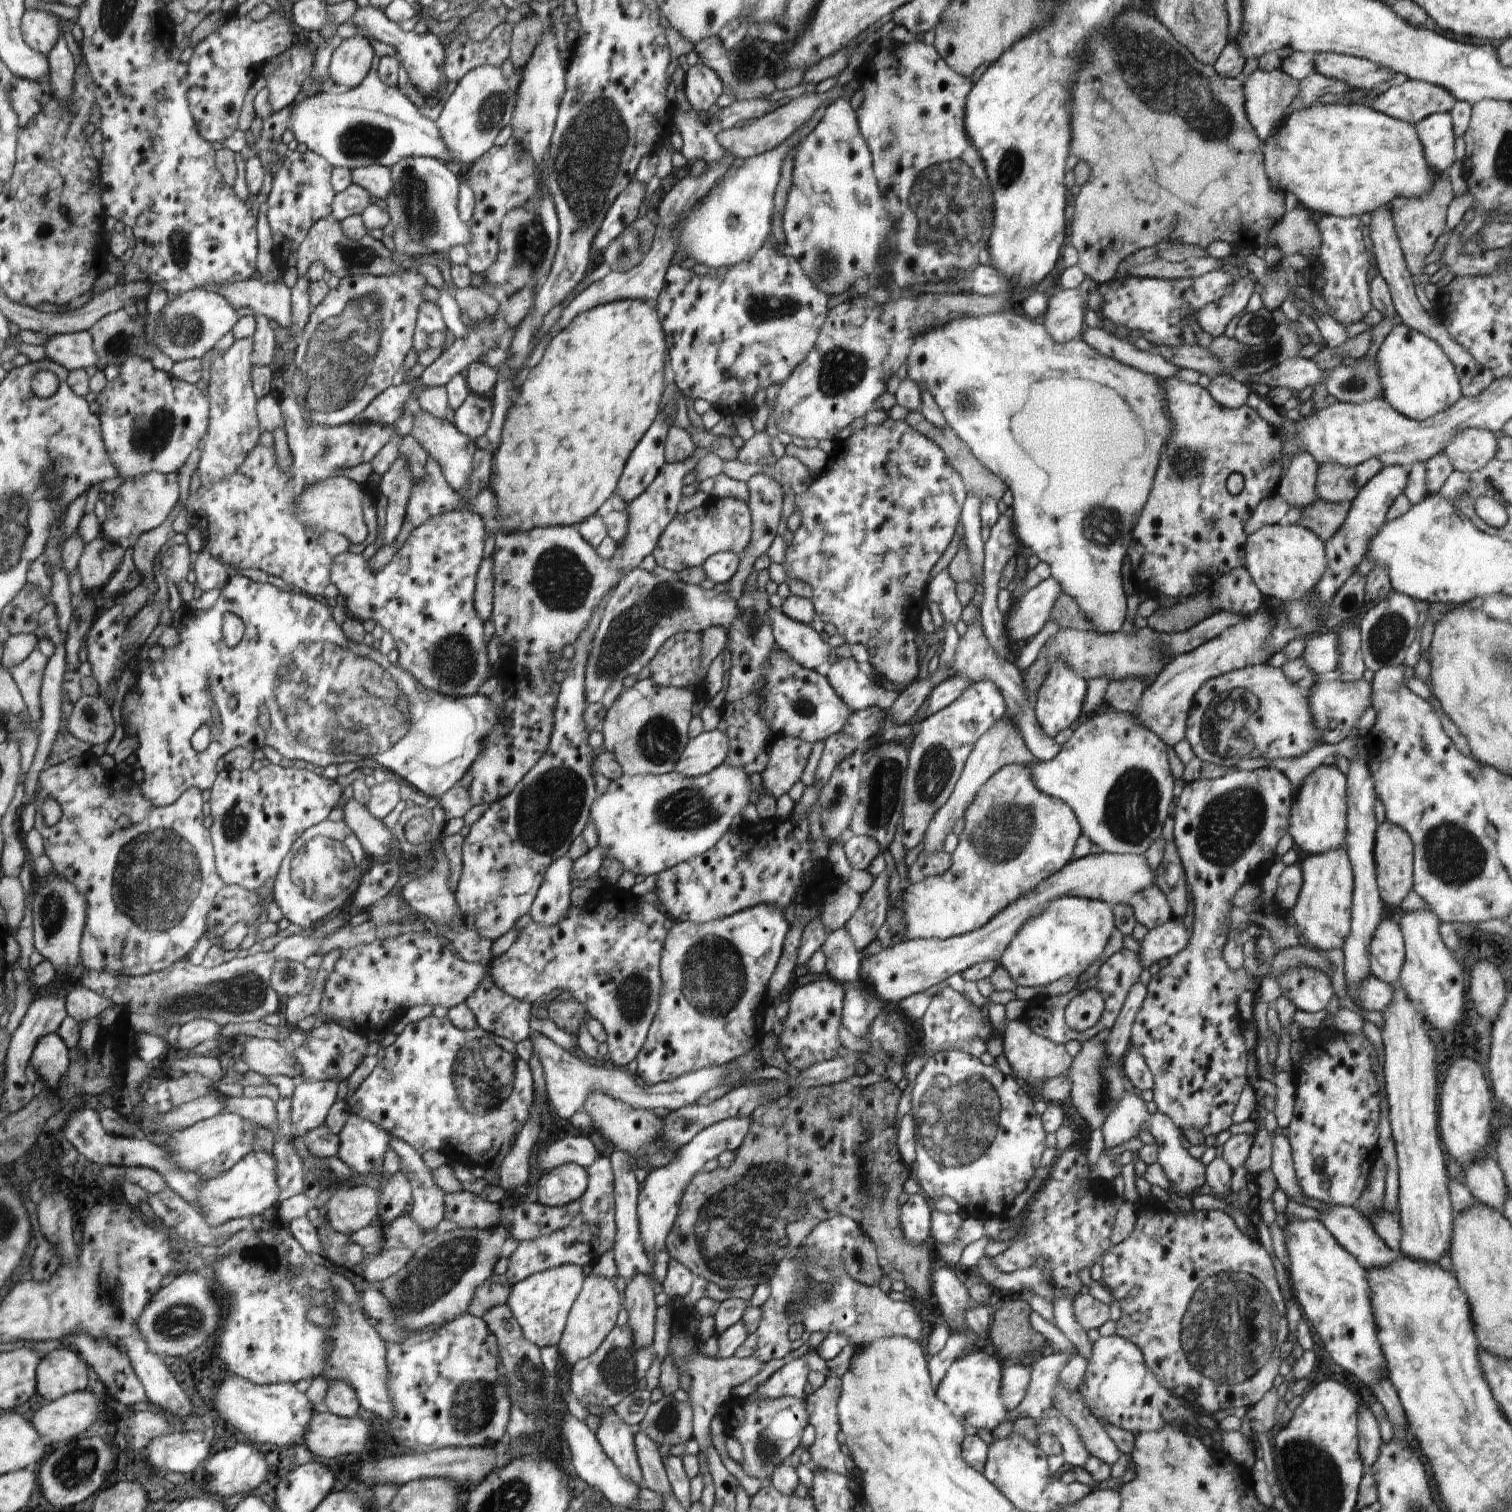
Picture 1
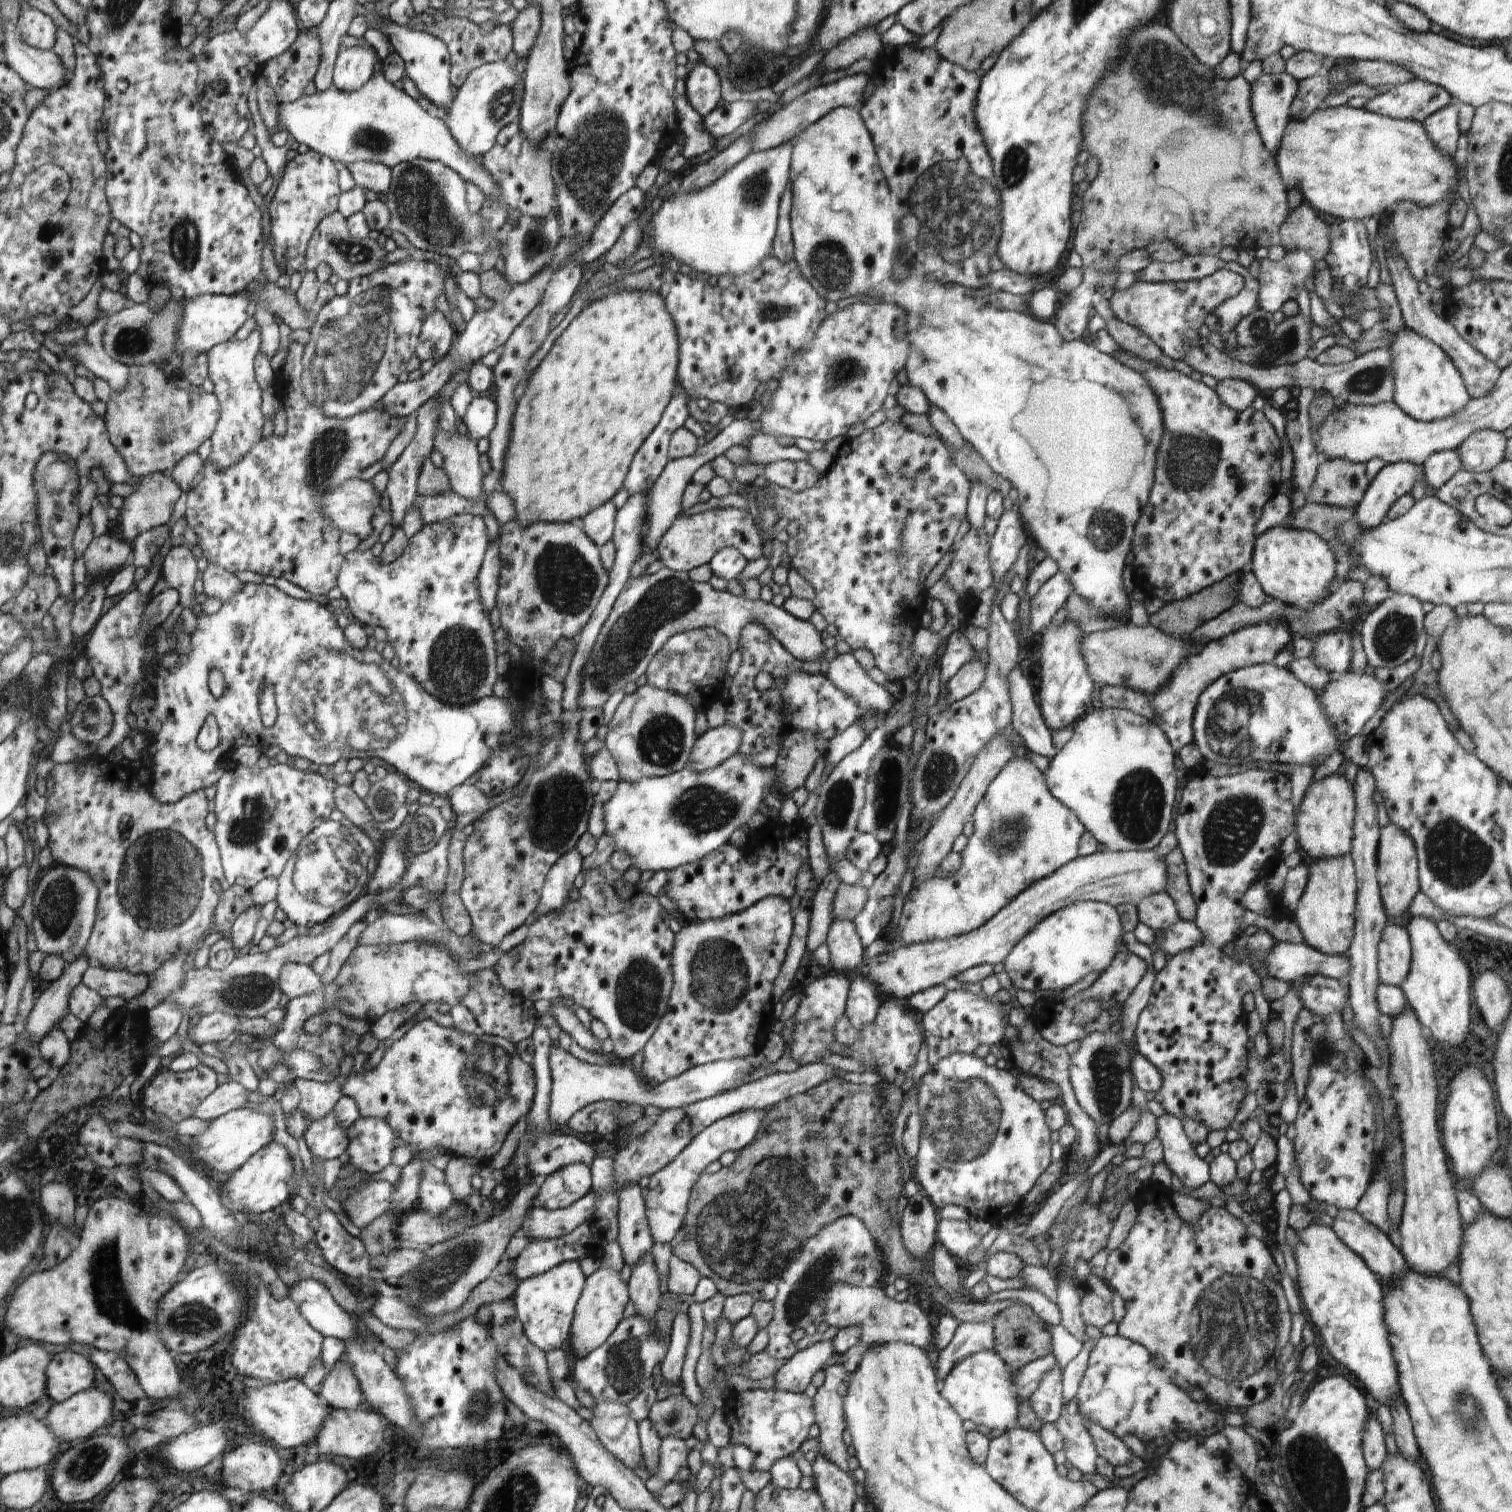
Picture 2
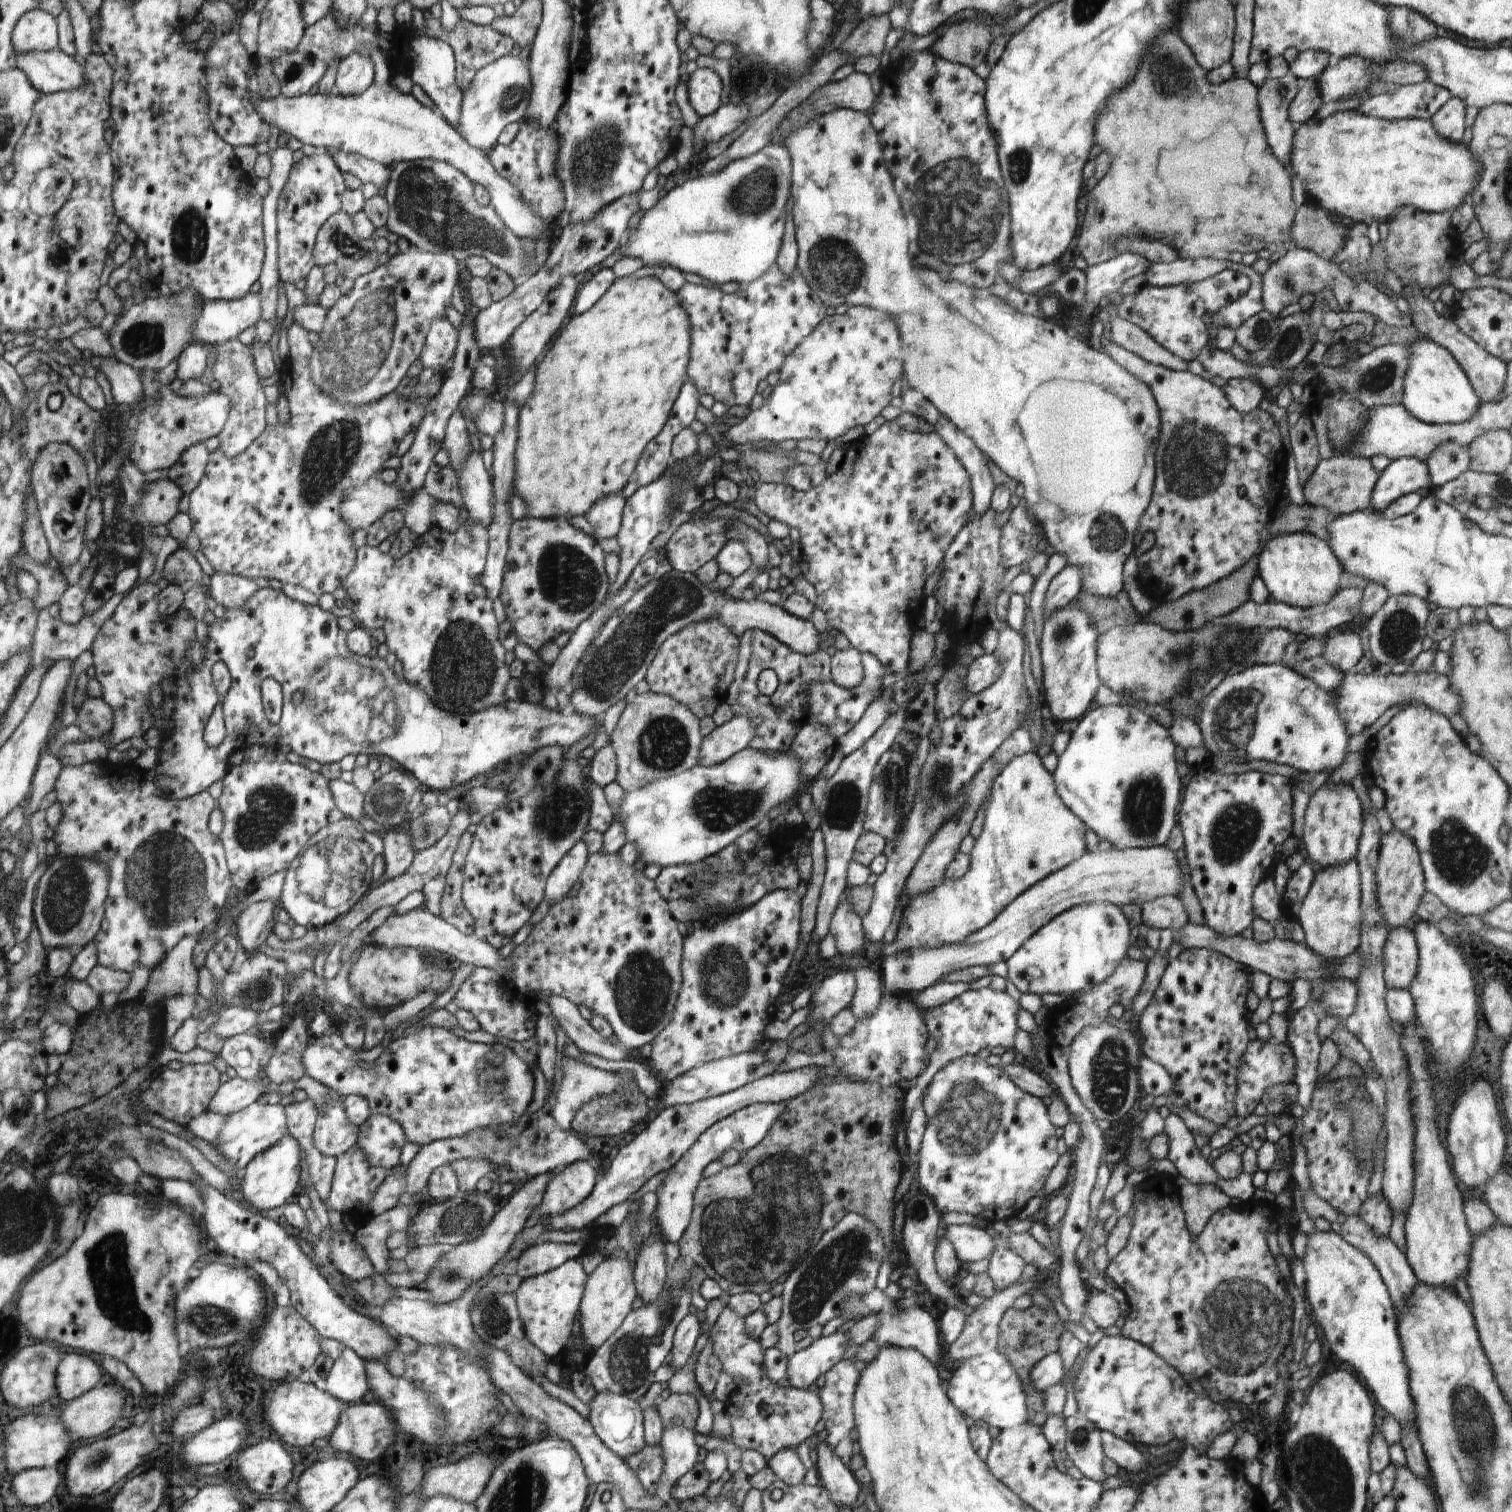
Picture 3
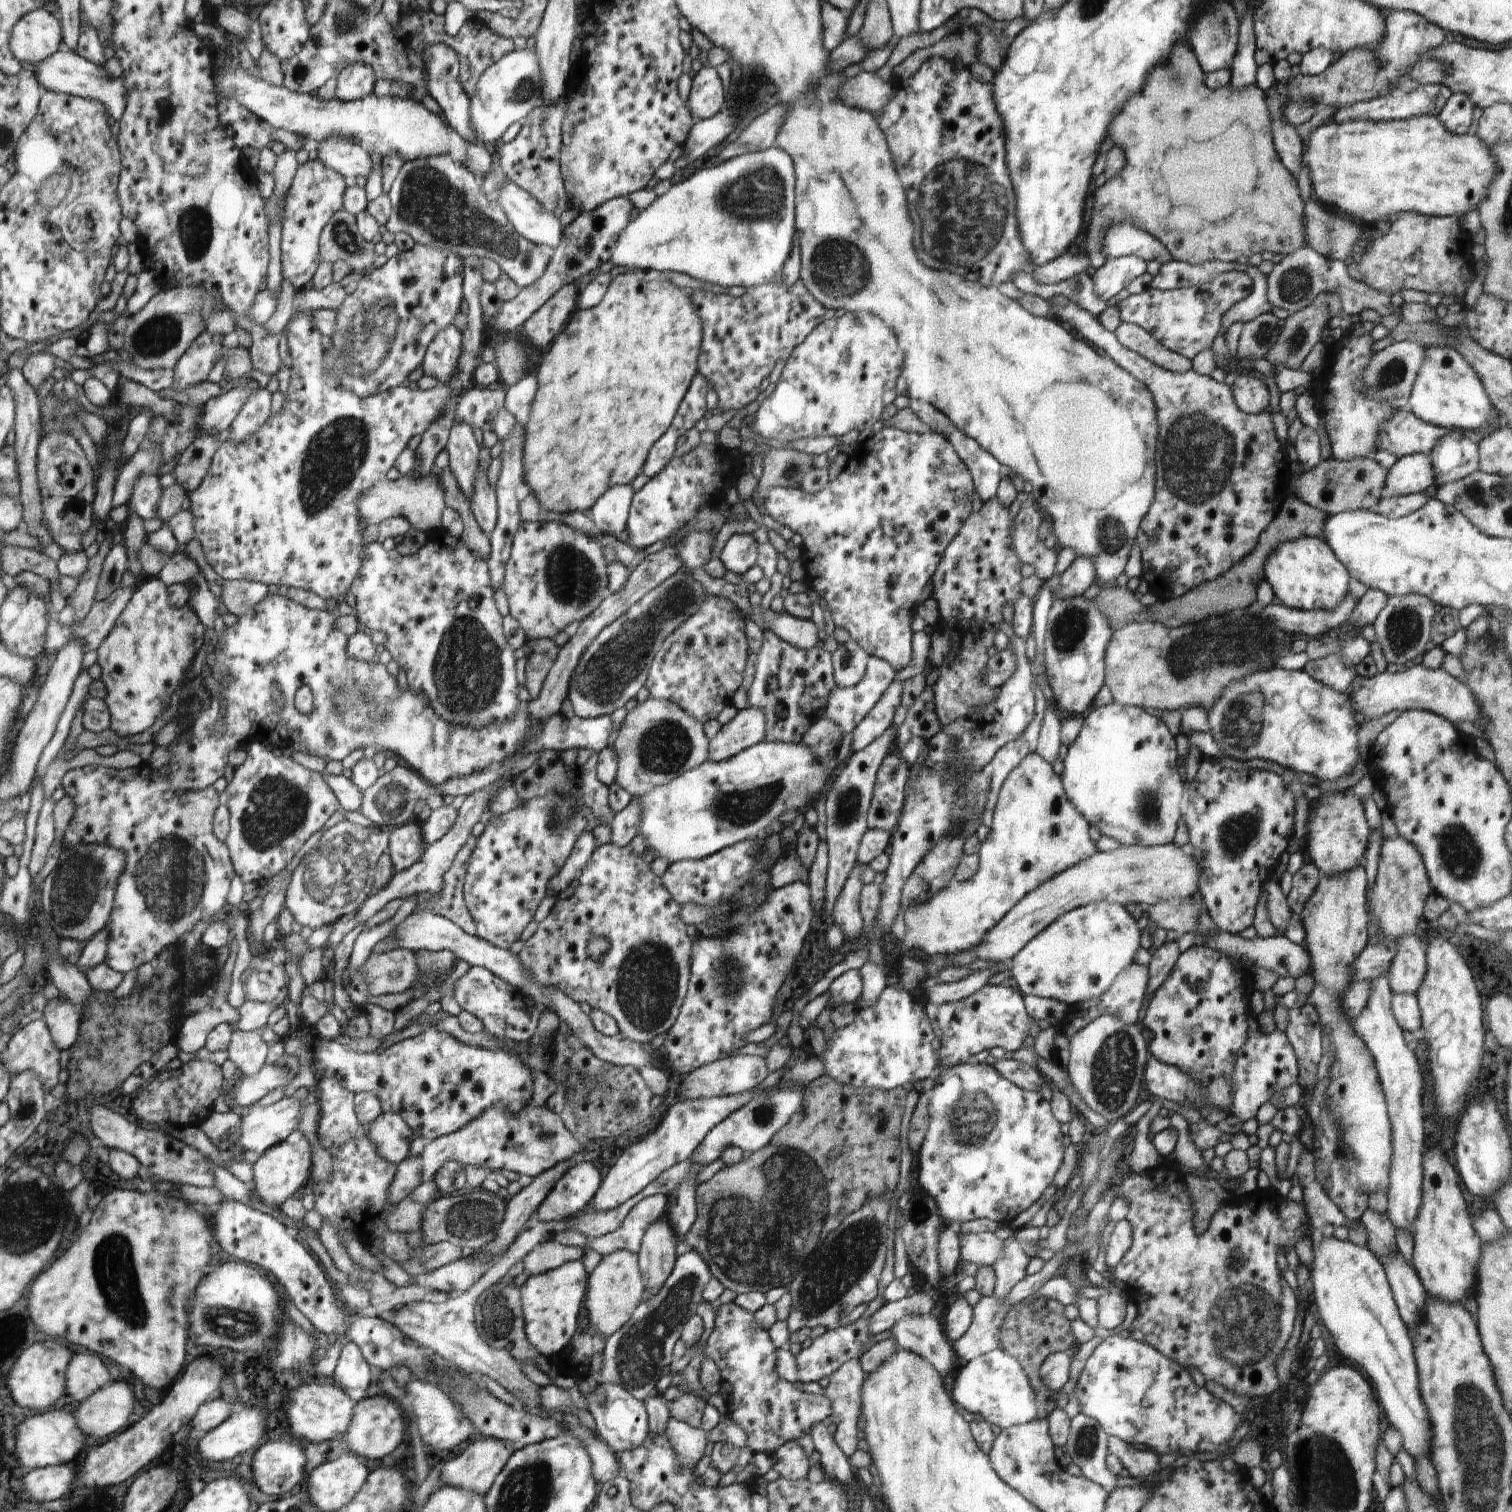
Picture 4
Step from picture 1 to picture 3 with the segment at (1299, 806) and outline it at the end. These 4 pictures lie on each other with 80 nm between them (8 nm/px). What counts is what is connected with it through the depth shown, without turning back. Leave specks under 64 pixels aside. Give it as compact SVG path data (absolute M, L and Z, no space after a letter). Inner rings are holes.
M1349 784L1322 785L1316 794L1312 794L1304 814L1302 840L1310 860L1324 870L1328 866L1340 866L1356 858L1364 828L1364 815L1361 801Z

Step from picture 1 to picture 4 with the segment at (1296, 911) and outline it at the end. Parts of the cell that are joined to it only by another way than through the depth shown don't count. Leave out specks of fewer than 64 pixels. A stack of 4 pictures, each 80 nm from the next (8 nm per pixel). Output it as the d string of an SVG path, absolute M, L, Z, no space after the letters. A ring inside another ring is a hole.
M1360 864L1342 875L1321 877L1300 912L1306 931L1304 947L1309 952L1311 974L1315 980L1307 1001L1314 1005L1323 1026L1321 1045L1324 1052L1332 1048L1335 1054L1331 1082L1320 1101L1334 1122L1345 1166L1352 1174L1355 1172L1366 1194L1376 1188L1387 1192L1393 1155L1387 1102L1375 1063L1372 1064L1373 1056L1365 1042L1351 1029L1350 1018L1345 1016L1341 1004L1341 992L1353 980L1351 964L1369 942L1367 907L1367 878L1365 868Z

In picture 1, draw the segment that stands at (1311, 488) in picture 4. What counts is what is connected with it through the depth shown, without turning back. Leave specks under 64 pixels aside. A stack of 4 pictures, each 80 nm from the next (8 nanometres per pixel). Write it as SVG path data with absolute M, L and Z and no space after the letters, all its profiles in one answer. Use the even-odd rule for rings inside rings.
M1336 462L1319 465L1316 482L1316 498L1340 504L1352 502L1360 492L1356 484L1356 466L1342 466Z

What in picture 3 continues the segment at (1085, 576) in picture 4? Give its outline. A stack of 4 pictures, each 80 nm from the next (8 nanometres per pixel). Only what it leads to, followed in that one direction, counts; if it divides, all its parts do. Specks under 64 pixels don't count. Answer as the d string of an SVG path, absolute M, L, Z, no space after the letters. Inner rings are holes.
M1066 566L1058 572L1046 592L1044 600L1044 619L1048 618L1054 610L1065 608L1072 600L1078 598L1082 592L1082 568Z

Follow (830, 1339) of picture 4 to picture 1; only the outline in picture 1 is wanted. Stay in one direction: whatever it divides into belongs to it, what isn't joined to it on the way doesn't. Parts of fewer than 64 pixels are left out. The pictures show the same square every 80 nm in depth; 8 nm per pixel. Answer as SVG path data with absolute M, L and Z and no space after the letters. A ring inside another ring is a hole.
M807 1354L793 1358L791 1362L772 1374L751 1396L752 1398L768 1398L768 1400L782 1396L794 1396L794 1398L806 1400L805 1386L808 1384L809 1373Z

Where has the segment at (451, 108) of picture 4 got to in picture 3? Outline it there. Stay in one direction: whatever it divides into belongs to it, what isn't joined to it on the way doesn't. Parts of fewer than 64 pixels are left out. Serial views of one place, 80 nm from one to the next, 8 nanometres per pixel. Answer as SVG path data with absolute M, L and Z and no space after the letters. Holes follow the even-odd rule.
M420 35L412 37L409 43L408 57L411 60L411 66L407 71L407 75L414 84L420 86L426 92L426 95L437 107L438 113L446 120L446 123L456 128L458 120L460 120L460 108L462 108L464 94L456 85L456 67L458 65L452 48L442 40Z

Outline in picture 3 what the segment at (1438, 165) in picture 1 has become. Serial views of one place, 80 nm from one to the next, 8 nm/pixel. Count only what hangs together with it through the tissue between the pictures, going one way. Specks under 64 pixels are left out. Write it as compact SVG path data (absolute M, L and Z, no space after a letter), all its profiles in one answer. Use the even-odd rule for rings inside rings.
M1452 95L1429 120L1442 138L1461 142L1466 128L1466 104L1458 96Z

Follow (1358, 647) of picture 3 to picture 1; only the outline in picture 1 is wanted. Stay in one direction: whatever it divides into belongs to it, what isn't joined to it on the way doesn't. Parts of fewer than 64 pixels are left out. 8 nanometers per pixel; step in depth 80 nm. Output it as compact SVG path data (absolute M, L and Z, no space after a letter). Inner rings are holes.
M1323 630L1305 637L1306 648L1301 658L1306 666L1312 668L1316 676L1321 677L1327 672L1338 670L1338 656L1340 656L1340 642L1338 634L1324 633Z

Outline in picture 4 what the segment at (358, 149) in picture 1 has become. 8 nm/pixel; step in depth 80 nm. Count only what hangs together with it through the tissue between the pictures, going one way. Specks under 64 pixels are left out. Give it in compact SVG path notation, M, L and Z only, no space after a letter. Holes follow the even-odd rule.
M240 66L233 71L217 72L216 90L220 95L234 95L250 112L255 113L273 128L283 128L308 139L311 145L328 137L345 137L361 146L370 156L381 158L399 156L404 161L450 155L459 164L467 165L476 176L486 178L491 172L492 149L467 141L442 118L430 112L421 102L409 97L377 96L369 94L360 100L322 100L309 93L297 93L284 86L276 87L263 82L259 76L248 75ZM508 181L499 188L497 200L516 232L526 240L554 251L566 238L566 227L529 192Z

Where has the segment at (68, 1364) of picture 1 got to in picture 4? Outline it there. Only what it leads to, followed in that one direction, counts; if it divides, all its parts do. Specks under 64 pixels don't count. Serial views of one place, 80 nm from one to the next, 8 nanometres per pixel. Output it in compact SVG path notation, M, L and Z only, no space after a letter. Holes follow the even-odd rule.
M92 1352L74 1354L67 1372L68 1396L78 1402L86 1400L108 1380L110 1374L100 1356Z

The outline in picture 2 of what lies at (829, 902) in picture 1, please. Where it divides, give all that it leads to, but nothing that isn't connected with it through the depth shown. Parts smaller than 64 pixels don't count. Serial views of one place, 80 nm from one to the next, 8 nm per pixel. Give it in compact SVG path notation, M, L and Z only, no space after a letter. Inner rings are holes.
M840 884L834 902L832 902L832 917L840 920L852 920L862 912L868 900L868 890L857 885Z

